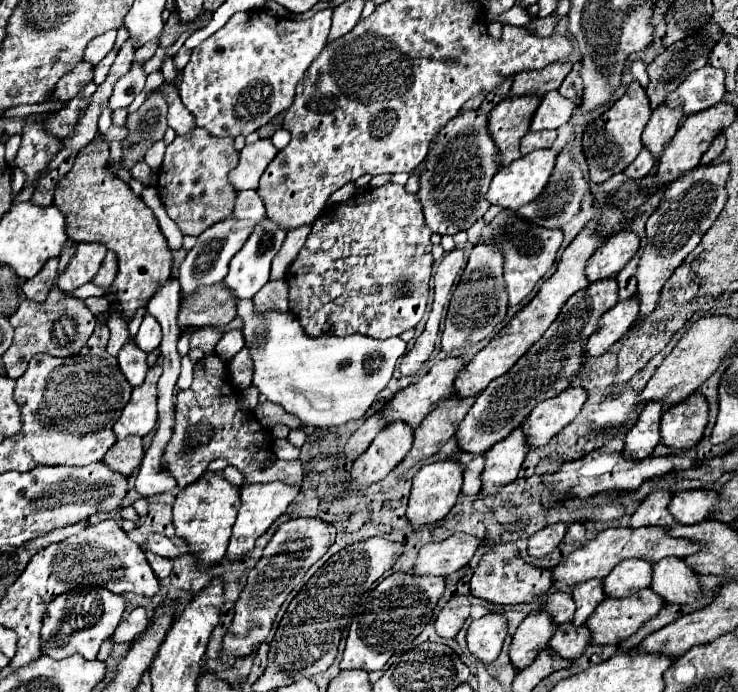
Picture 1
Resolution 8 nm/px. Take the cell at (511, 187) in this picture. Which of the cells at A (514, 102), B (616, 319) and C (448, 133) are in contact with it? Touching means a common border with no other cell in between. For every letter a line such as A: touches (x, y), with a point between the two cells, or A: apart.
A: touches (512, 161)
B: apart
C: touches (489, 186)

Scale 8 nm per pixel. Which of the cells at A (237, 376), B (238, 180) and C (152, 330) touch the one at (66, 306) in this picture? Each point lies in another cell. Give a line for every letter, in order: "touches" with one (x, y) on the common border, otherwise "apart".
A: apart
B: apart
C: apart

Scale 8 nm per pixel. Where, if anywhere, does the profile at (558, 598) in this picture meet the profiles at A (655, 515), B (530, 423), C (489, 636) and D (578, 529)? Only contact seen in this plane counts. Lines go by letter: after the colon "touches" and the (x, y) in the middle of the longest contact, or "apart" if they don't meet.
A: apart
B: apart
C: apart
D: apart

